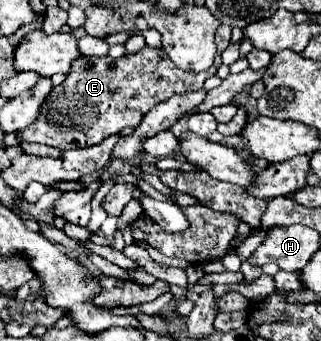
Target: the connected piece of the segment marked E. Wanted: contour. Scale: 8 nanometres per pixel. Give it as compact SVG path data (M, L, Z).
M221 24L215 32L215 64L211 64L207 72L179 70L161 48L155 50L149 46L145 46L139 54L125 54L121 58L81 56L71 66L65 82L51 90L43 102L39 118L35 118L35 124L17 132L17 140L53 146L63 152L71 148L95 146L107 136L119 134L123 128L137 128L143 114L149 112L155 104L171 98L173 94L201 90L203 82L221 66L219 56L229 46L229 38L231 28Z

